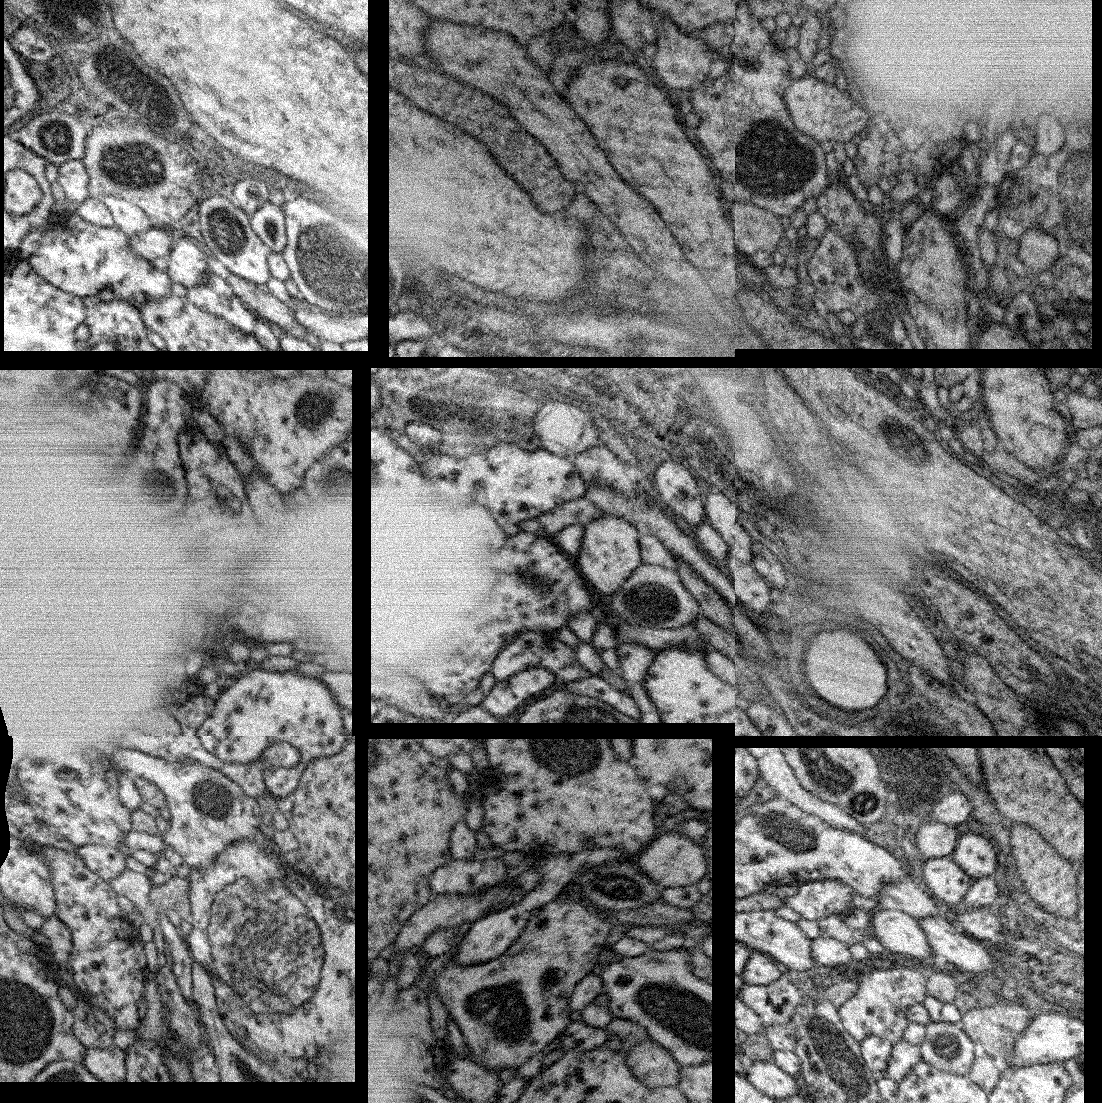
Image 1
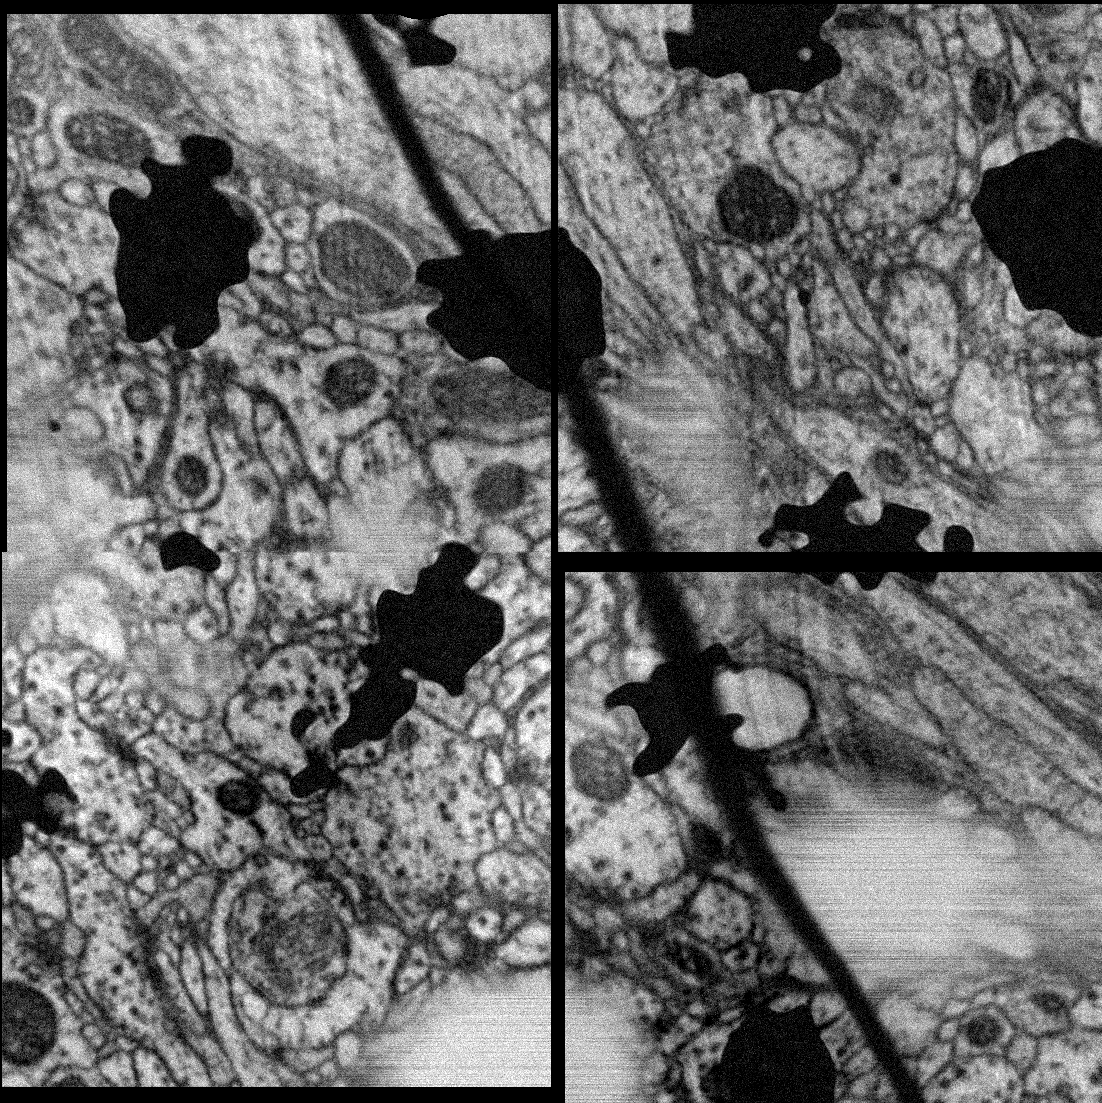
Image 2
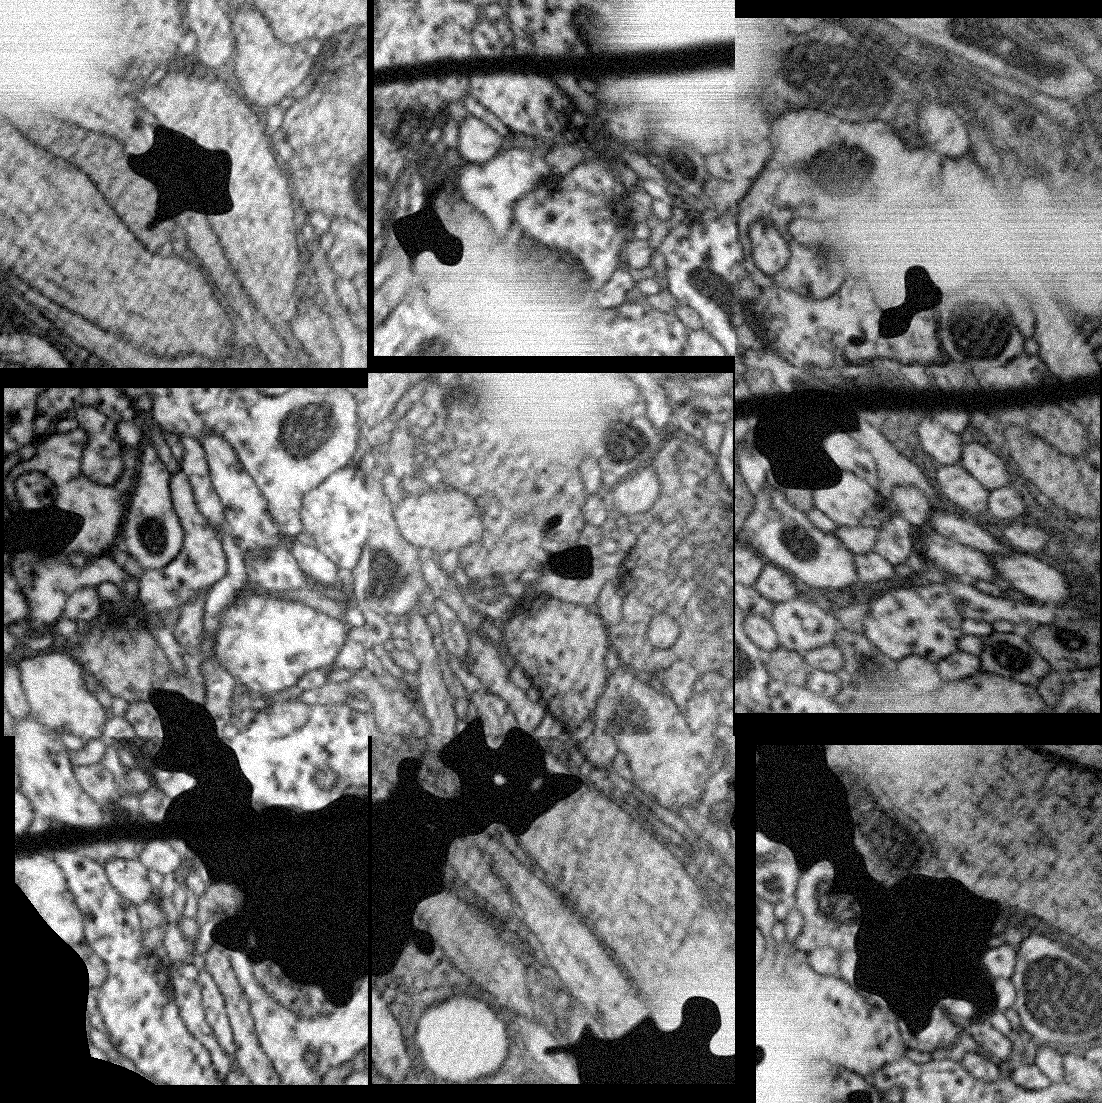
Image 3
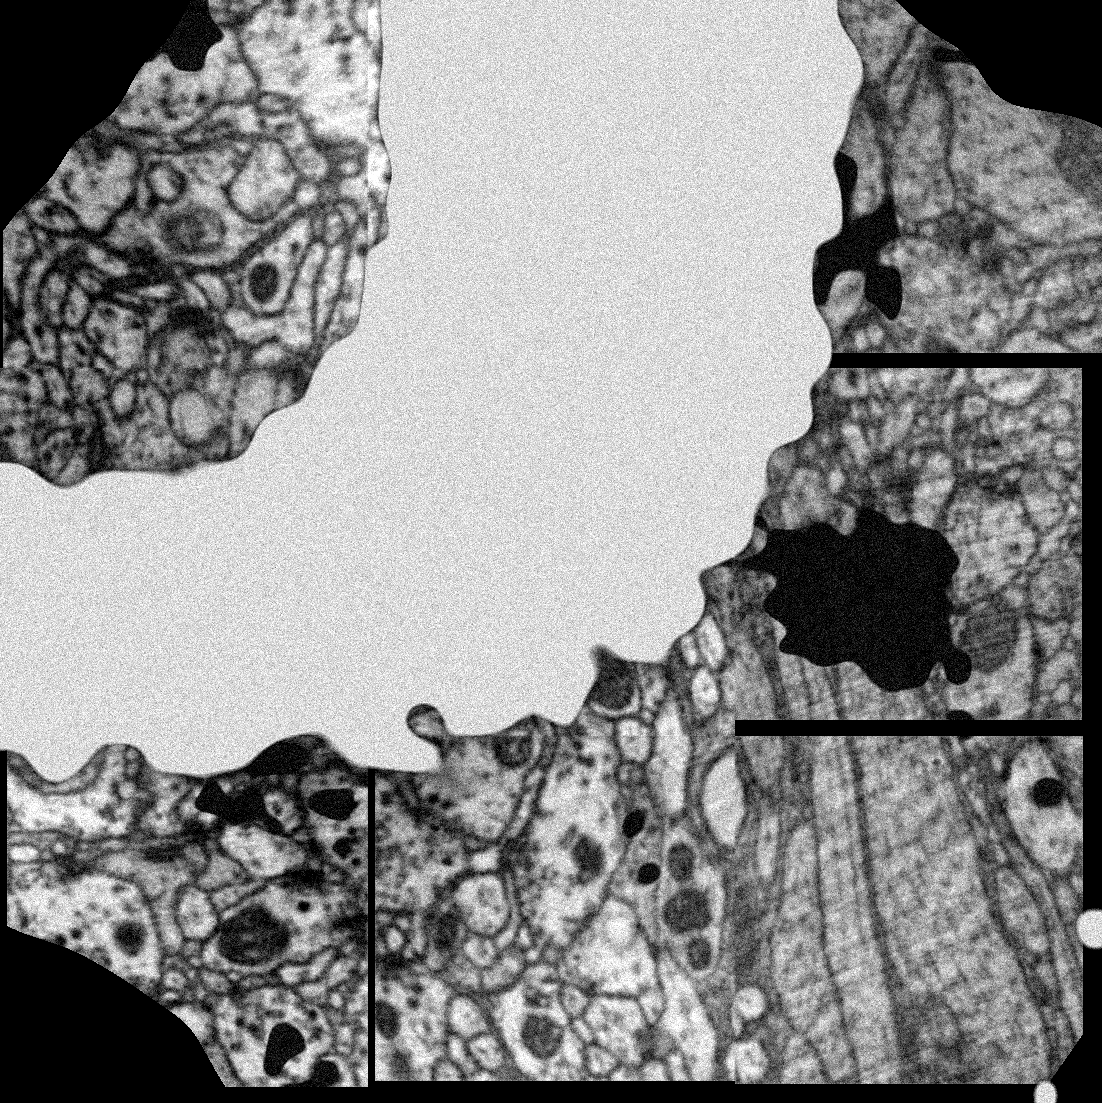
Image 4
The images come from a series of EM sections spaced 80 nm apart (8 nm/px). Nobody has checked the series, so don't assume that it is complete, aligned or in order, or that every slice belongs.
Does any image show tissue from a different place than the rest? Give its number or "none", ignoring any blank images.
none

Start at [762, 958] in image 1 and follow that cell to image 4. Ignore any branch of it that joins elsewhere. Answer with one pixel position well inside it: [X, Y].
[486, 1051]

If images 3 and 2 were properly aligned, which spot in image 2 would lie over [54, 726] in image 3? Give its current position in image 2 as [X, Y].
[76, 633]

